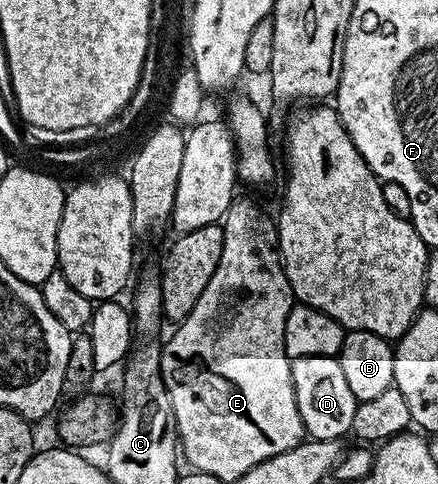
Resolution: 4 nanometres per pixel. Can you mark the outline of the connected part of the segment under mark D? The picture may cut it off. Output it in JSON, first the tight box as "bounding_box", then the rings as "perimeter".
{"bounding_box":[291,357,357,441],"perimeter":[[[296,357],[291,363],[291,379],[297,411],[301,411],[303,431],[308,438],[337,441],[351,433],[357,402],[353,391],[349,391],[349,382],[345,380],[345,371],[341,371],[338,357]]]}

